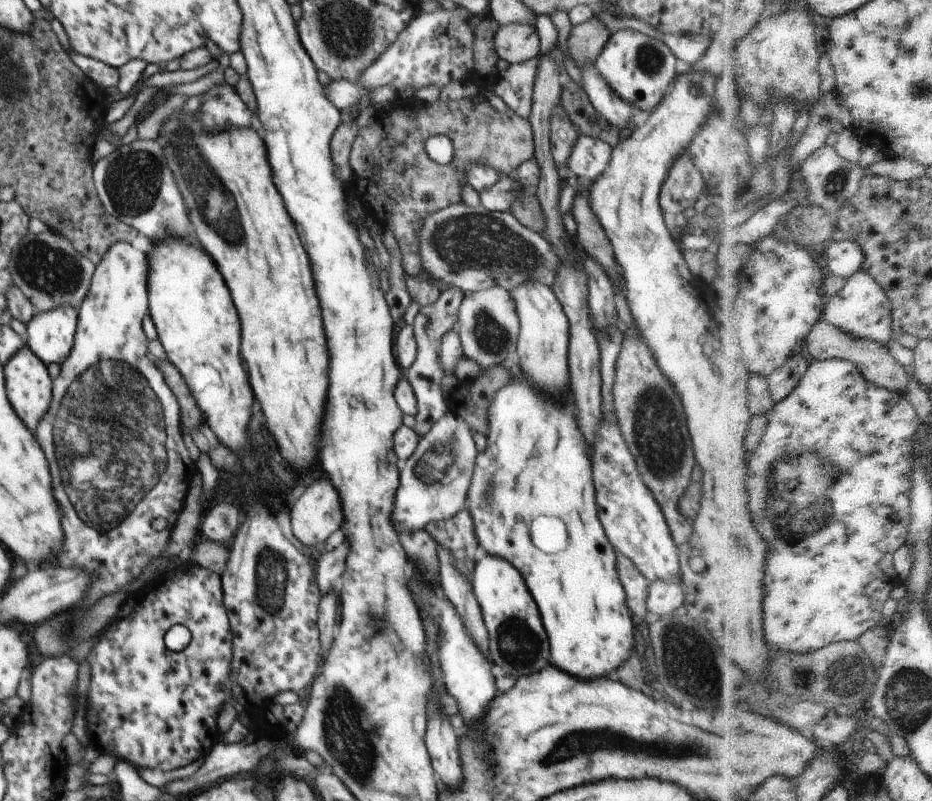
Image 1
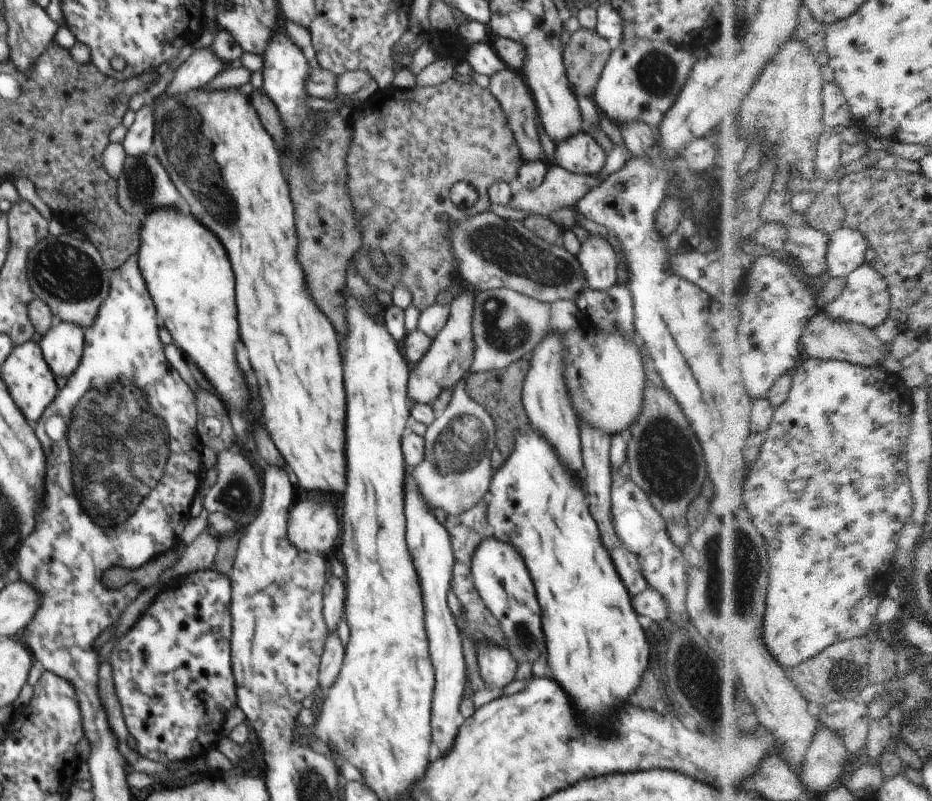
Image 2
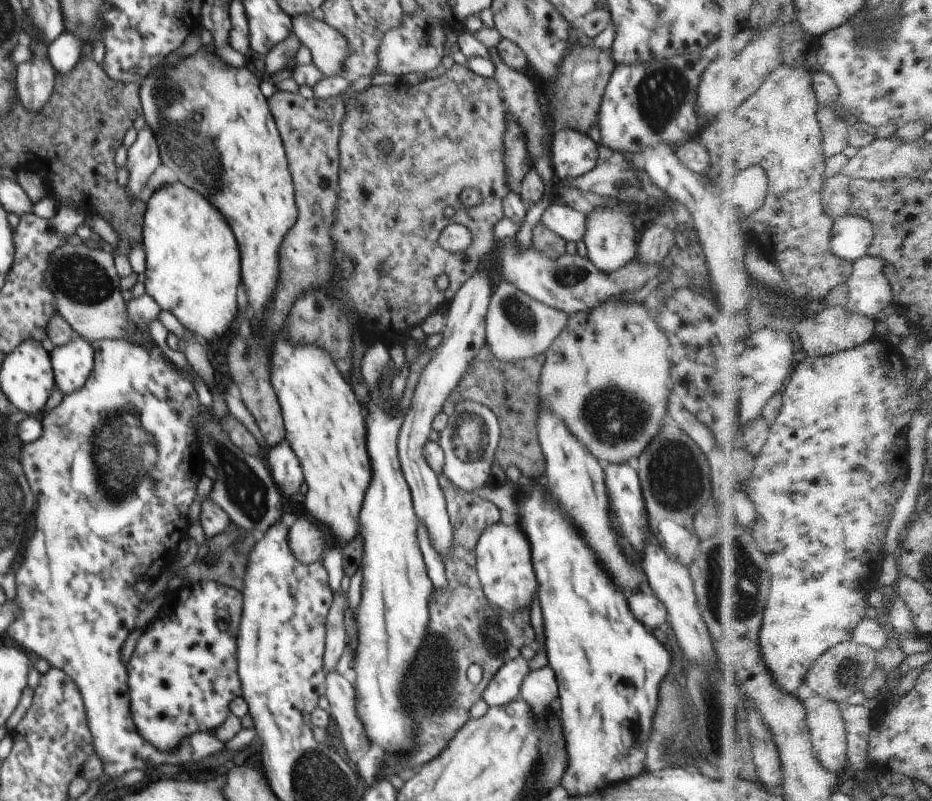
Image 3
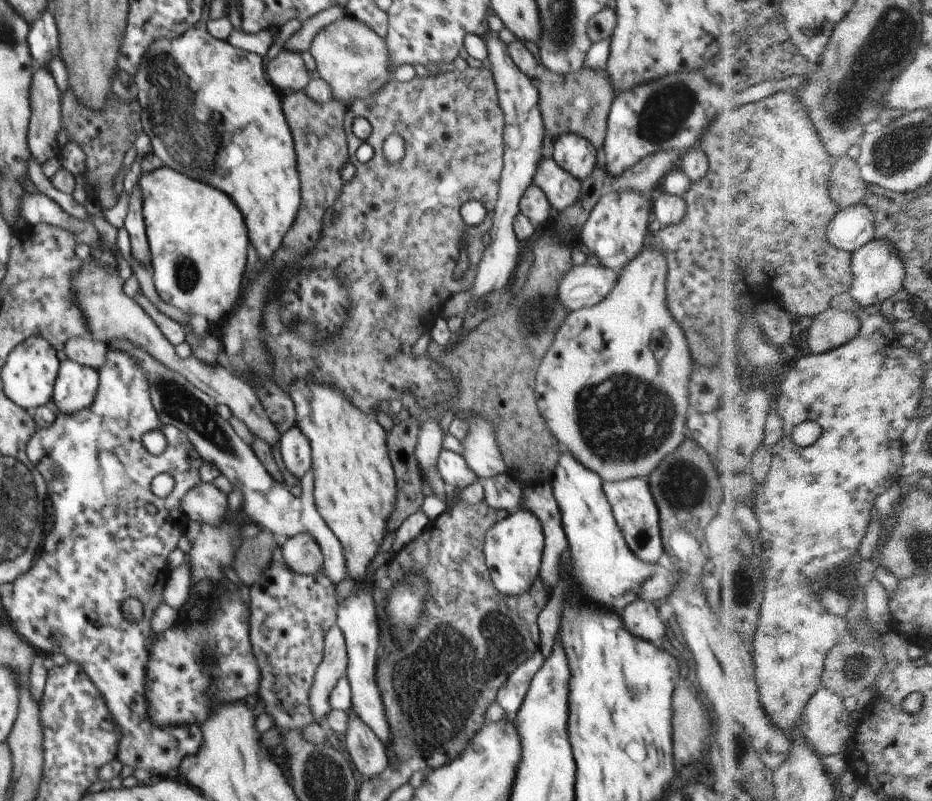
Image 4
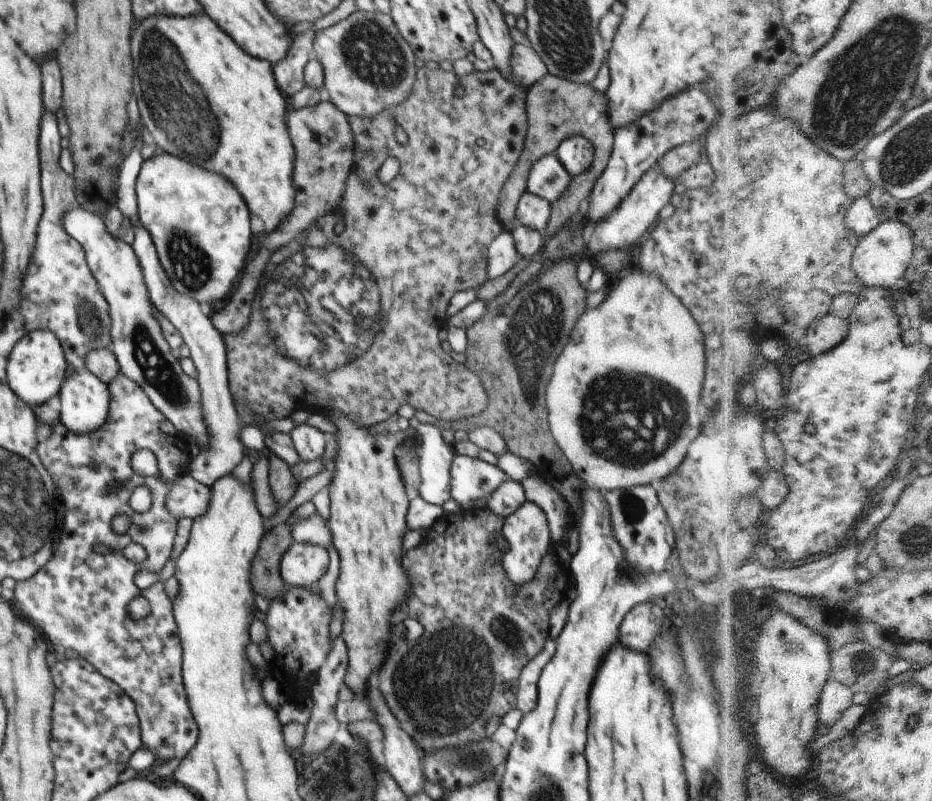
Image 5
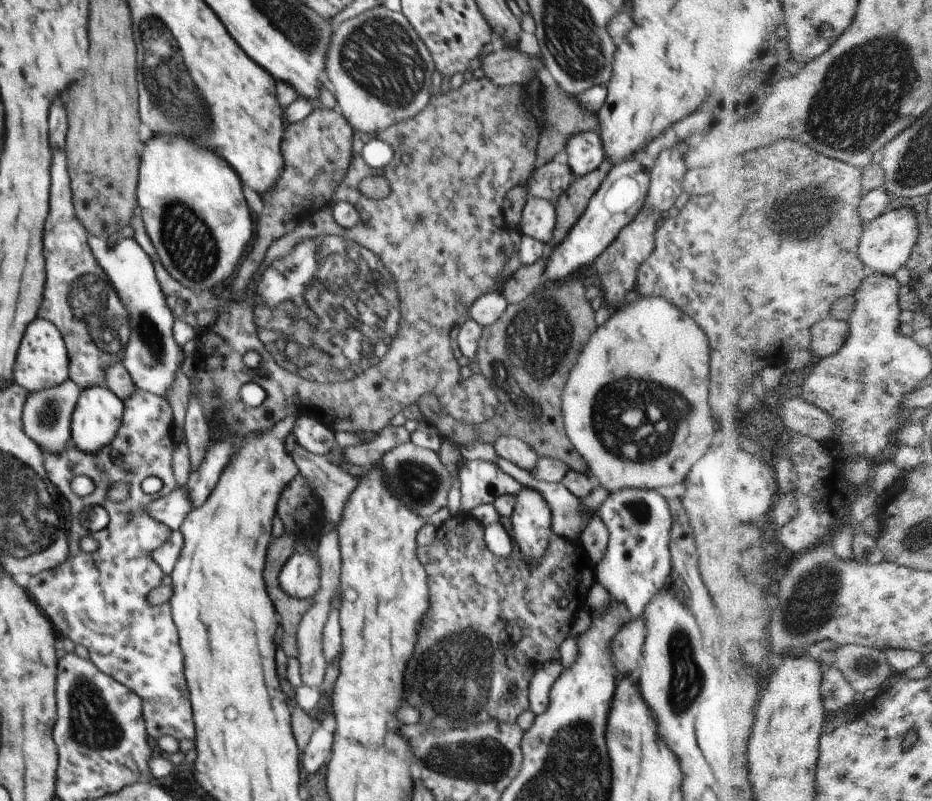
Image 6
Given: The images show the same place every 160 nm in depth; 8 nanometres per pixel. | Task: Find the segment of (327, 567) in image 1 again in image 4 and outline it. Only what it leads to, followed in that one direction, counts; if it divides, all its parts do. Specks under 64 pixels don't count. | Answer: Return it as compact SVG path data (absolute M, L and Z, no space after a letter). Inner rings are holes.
M337 626L325 634L325 649L322 662L315 670L309 692L310 710L313 722L326 726L326 717L334 710L330 707L330 692L342 676L347 674L347 644L342 631Z

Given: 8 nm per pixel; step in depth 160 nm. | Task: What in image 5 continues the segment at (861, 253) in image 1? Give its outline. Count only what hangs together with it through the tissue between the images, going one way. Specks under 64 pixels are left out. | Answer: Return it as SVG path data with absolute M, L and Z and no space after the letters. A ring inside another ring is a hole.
M870 195L855 201L848 213L847 223L860 238L867 237L883 223L881 214Z

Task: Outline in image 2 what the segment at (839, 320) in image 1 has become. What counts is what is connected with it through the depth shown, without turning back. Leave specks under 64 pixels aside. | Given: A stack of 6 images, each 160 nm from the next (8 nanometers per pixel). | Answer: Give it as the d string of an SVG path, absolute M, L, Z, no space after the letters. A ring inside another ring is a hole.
M866 262L849 276L844 294L825 309L842 321L856 321L867 324L870 328L876 328L892 313L893 291L889 283L887 278L875 266L872 266L872 263Z

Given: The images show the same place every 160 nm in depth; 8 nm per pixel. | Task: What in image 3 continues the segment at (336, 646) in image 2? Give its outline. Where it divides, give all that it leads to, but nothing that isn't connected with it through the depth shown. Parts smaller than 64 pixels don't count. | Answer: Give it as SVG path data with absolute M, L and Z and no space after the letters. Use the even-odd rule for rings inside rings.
M337 671L325 675L325 696L329 700L331 716L334 716L340 729L340 736L348 756L352 760L352 752L360 754L371 745L367 737L362 719L358 716L356 693L352 684Z

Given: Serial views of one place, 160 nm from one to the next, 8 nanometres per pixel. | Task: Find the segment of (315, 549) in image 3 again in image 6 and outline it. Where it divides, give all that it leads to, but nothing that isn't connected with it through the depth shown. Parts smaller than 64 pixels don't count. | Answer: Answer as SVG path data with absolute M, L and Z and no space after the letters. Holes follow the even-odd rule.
M294 552L281 568L280 588L296 598L312 598L319 591L321 570L316 554Z

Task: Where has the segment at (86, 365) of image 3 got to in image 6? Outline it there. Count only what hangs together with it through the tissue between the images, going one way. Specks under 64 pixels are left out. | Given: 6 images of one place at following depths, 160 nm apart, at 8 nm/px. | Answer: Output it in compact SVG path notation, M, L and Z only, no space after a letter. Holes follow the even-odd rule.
M96 385L95 387L81 390L75 411L71 416L72 445L89 455L93 455L101 448L109 445L120 428L125 412L124 407L123 400L118 398L106 386Z

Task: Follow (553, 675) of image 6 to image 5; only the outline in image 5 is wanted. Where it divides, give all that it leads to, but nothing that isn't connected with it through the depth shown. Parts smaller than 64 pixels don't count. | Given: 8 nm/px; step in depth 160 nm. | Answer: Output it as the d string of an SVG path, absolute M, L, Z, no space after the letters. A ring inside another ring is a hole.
M548 638L545 640L543 650L540 651L532 660L529 660L521 670L519 677L514 682L515 695L517 696L517 708L524 714L535 709L537 705L538 681L542 669L550 662L550 659L556 652L557 644L555 639Z

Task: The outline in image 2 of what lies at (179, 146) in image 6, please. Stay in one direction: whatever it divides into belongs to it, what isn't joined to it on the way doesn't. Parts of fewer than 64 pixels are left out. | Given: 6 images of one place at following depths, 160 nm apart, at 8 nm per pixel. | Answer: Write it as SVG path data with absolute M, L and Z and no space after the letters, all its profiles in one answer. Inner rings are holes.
M173 208L154 209L142 220L137 261L157 315L163 318L174 342L223 396L221 401L229 412L231 408L242 412L250 394L234 352L240 338L234 274L218 236L206 230L192 213L184 214Z

